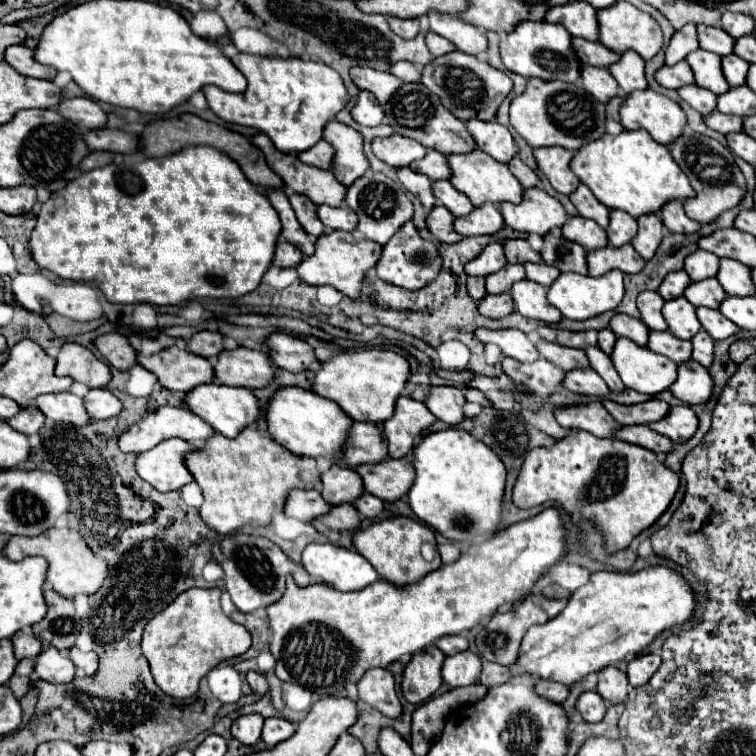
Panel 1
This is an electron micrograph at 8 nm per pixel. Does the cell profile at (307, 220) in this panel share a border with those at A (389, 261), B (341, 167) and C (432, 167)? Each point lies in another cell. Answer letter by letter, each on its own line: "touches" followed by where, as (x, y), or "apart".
A: apart
B: apart
C: apart

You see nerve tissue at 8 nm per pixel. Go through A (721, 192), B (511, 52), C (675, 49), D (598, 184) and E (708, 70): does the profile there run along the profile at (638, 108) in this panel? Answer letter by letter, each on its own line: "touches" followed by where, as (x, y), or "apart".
A: touches (677, 137)
B: apart
C: apart
D: touches (649, 135)
E: apart

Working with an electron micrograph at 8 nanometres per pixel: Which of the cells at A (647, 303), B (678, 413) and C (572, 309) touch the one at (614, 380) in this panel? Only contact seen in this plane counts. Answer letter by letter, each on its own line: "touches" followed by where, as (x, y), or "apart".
A: apart
B: apart
C: apart

